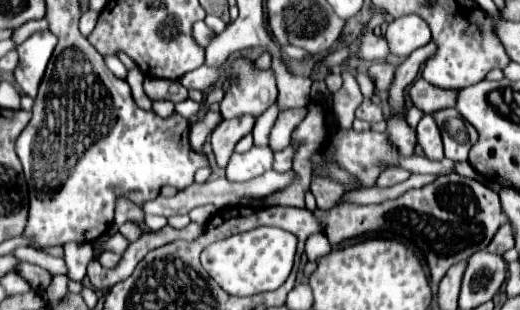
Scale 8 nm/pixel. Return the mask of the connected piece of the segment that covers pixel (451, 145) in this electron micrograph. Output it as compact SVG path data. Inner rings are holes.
M446 108L432 114L436 124L440 126L444 140L444 156L456 162L466 162L468 152L474 142L478 142L478 132L472 124L468 124L456 108Z

